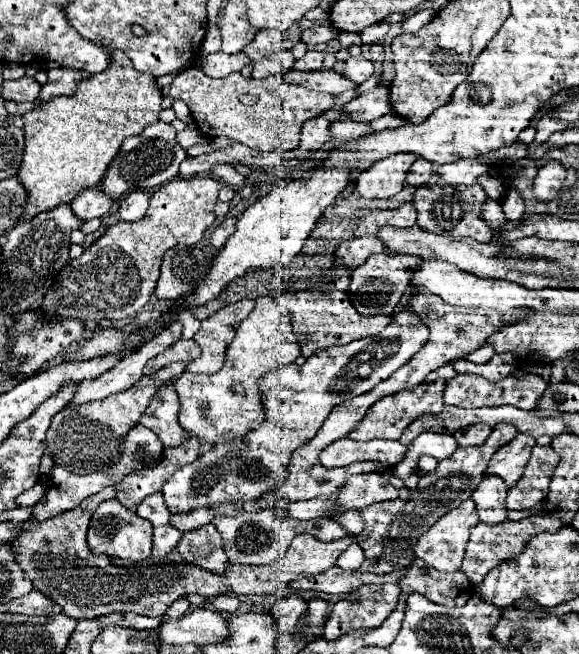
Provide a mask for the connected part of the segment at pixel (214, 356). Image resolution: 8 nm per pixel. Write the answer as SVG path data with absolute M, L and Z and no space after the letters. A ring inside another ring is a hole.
M239 300L235 304L227 304L225 308L211 314L207 320L201 322L199 332L193 340L201 346L203 354L197 360L187 364L189 372L197 374L213 374L223 366L225 348L235 338L237 326L249 316L255 304L247 304L247 300Z

